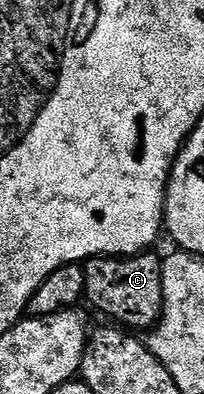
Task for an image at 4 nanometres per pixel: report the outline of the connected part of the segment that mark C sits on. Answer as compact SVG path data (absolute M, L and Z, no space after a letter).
M149 250L141 252L139 256L94 256L91 260L83 261L82 267L84 277L86 278L86 286L84 287L84 295L87 303L92 303L98 311L104 316L109 316L109 321L115 322L117 325L123 326L128 330L140 330L136 328L144 328L143 330L151 330L160 323L160 315L164 312L164 291L162 290L162 260L158 255L155 256L155 251Z

